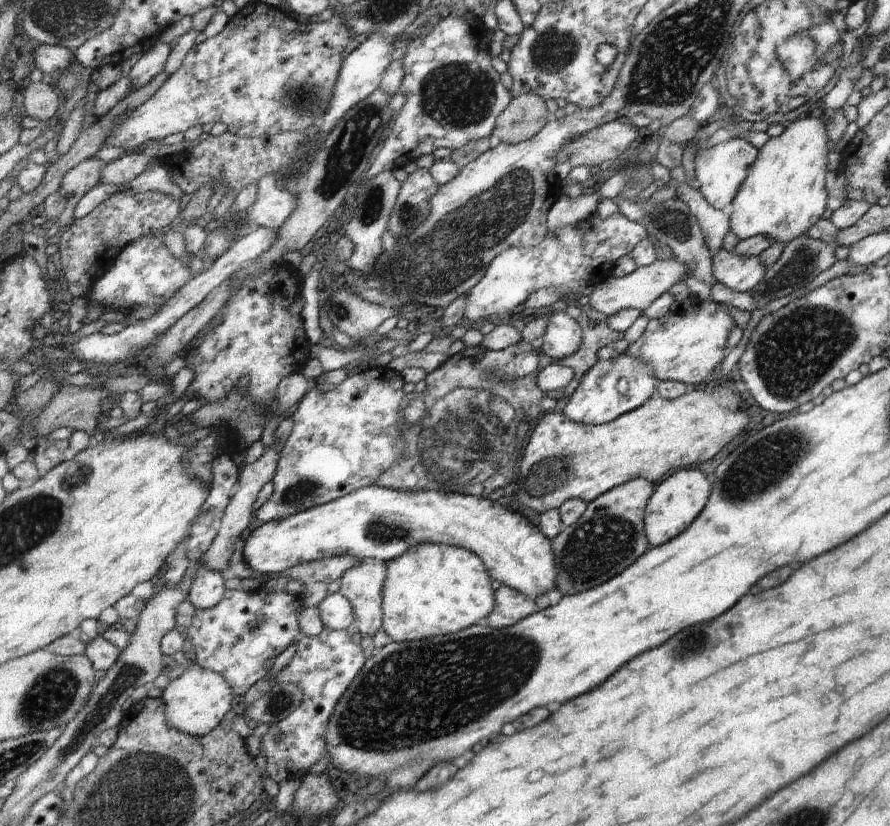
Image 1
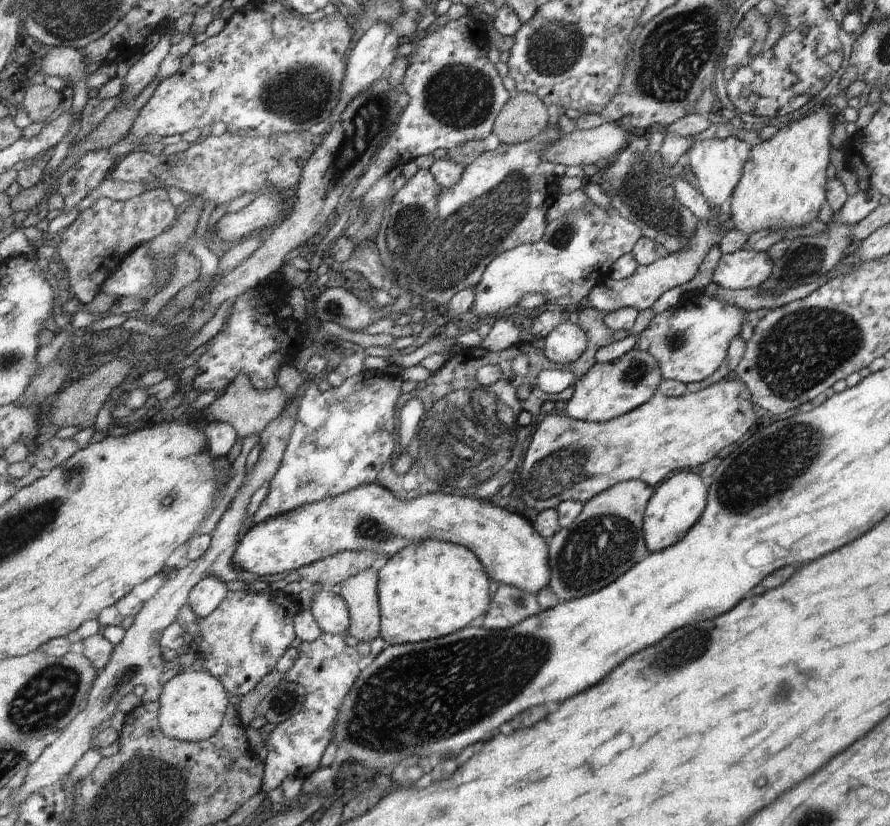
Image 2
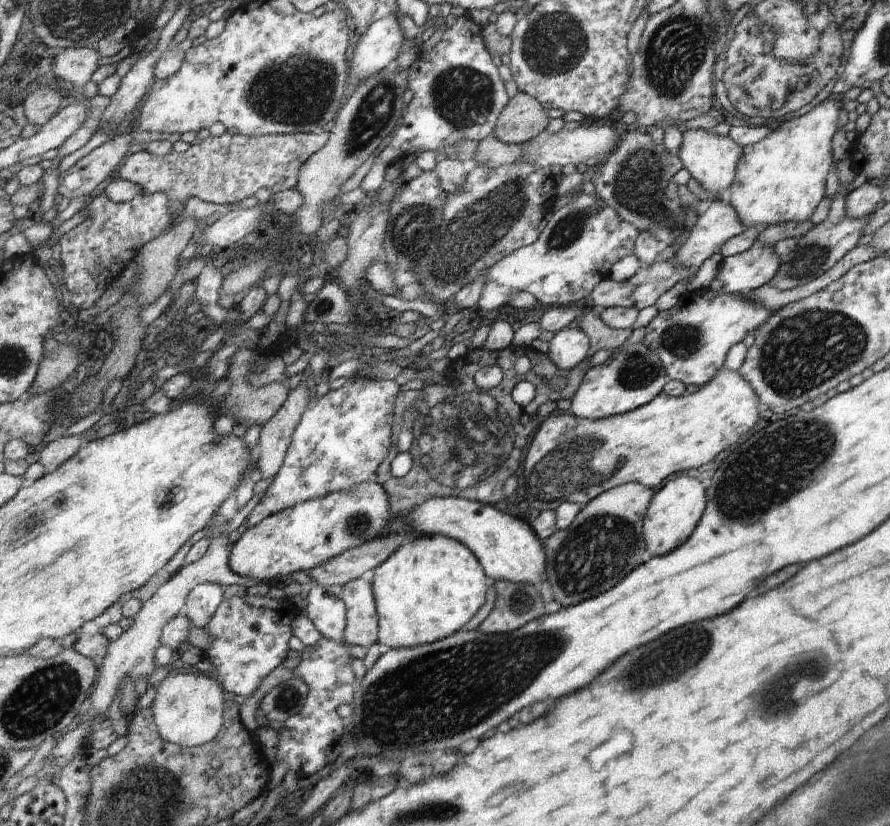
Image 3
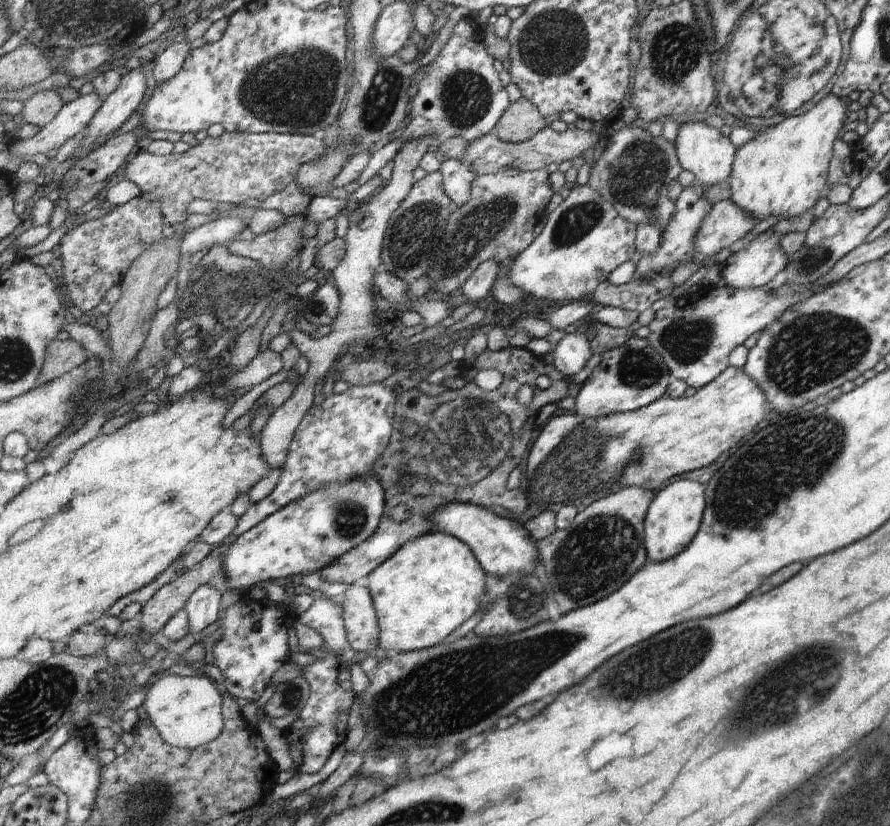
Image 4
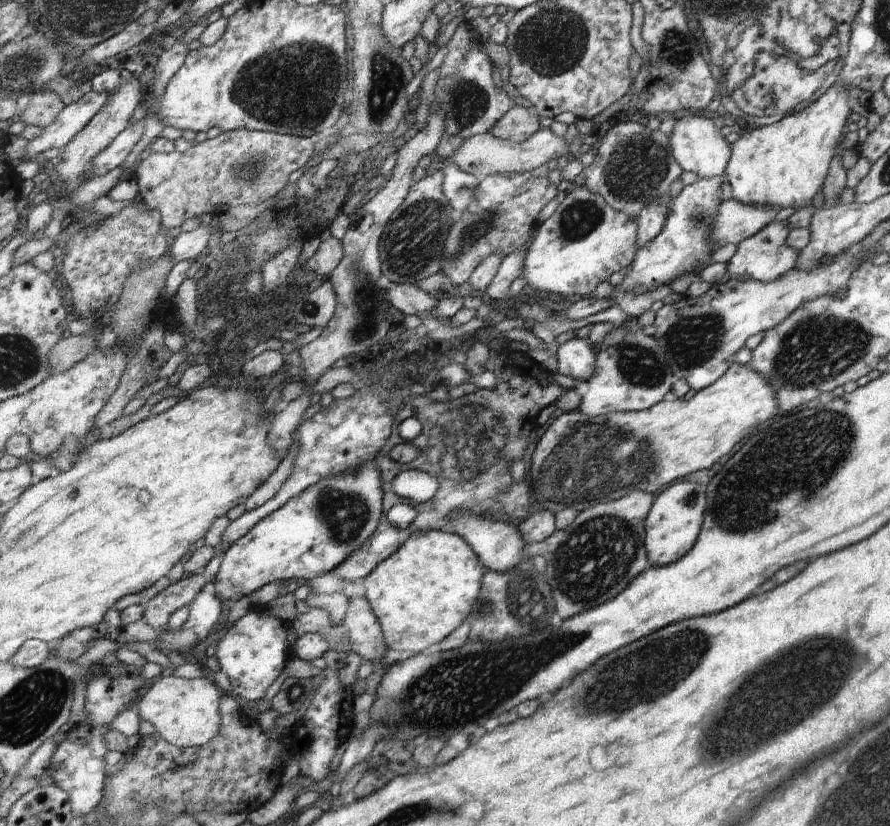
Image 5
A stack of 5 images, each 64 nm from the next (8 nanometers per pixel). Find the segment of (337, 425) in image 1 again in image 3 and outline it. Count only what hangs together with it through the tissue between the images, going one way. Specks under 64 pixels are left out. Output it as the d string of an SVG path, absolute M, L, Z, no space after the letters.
M357 376L349 377L343 388L328 391L321 397L315 396L315 389L313 389L311 402L293 433L285 462L269 489L261 496L260 502L243 522L246 528L253 528L267 517L272 517L282 510L314 498L324 497L331 492L351 489L352 486L361 483L377 483L378 470L391 453L395 441L392 426L396 420L396 400L400 392L401 388L397 382Z

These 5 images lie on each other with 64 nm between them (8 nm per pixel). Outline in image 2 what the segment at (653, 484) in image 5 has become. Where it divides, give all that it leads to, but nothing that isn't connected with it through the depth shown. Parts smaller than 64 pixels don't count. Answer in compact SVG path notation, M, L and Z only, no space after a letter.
M726 377L711 383L700 391L689 393L682 397L668 397L662 392L657 391L648 403L610 421L591 422L577 420L568 415L544 414L541 422L533 425L536 431L531 435L533 440L530 442L528 453L525 455L525 462L521 462L521 470L517 470L517 478L511 480L514 486L510 495L514 499L520 499L522 501L521 503L526 507L535 509L540 513L547 509L557 509L563 501L581 501L585 504L588 500L595 498L598 494L613 488L615 485L621 482L629 482L633 479L642 480L643 482L649 483L653 488L656 488L668 479L669 474L673 474L673 472L677 472L677 470L681 471L689 470L689 468L697 468L697 466L701 466L703 462L711 460L711 458L713 458L719 450L723 450L725 446L735 444L735 442L751 428L751 424L753 424L753 410L751 410L751 404L749 404L749 391L747 387L741 381L737 382L732 379L727 379Z

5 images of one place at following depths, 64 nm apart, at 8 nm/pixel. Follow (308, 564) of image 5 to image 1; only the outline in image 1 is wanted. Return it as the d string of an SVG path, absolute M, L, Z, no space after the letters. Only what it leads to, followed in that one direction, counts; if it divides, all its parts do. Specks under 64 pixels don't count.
M377 484L371 485L327 504L301 511L289 518L263 523L246 539L243 556L255 572L279 576L284 570L303 563L349 553L361 560L389 563L407 553L413 545L429 543L472 550L484 560L493 579L520 590L531 598L537 598L539 594L545 594L553 588L558 590L556 580L559 578L559 572L552 540L544 535L539 526L532 524L519 512L513 512L488 497L446 491L401 491L380 487Z

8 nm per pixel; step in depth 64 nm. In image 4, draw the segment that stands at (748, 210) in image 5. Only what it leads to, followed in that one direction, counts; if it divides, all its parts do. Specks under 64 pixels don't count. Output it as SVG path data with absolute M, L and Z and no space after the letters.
M731 199L713 203L696 236L696 255L693 261L700 262L721 248L731 246L751 232L757 223L756 218L739 208Z

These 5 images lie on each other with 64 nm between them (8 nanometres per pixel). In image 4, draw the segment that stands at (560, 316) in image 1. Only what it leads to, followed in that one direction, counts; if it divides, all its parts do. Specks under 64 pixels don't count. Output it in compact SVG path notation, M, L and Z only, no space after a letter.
M574 332L566 334L553 345L553 362L564 375L575 376L587 366L587 362L593 358L593 353L590 337Z

